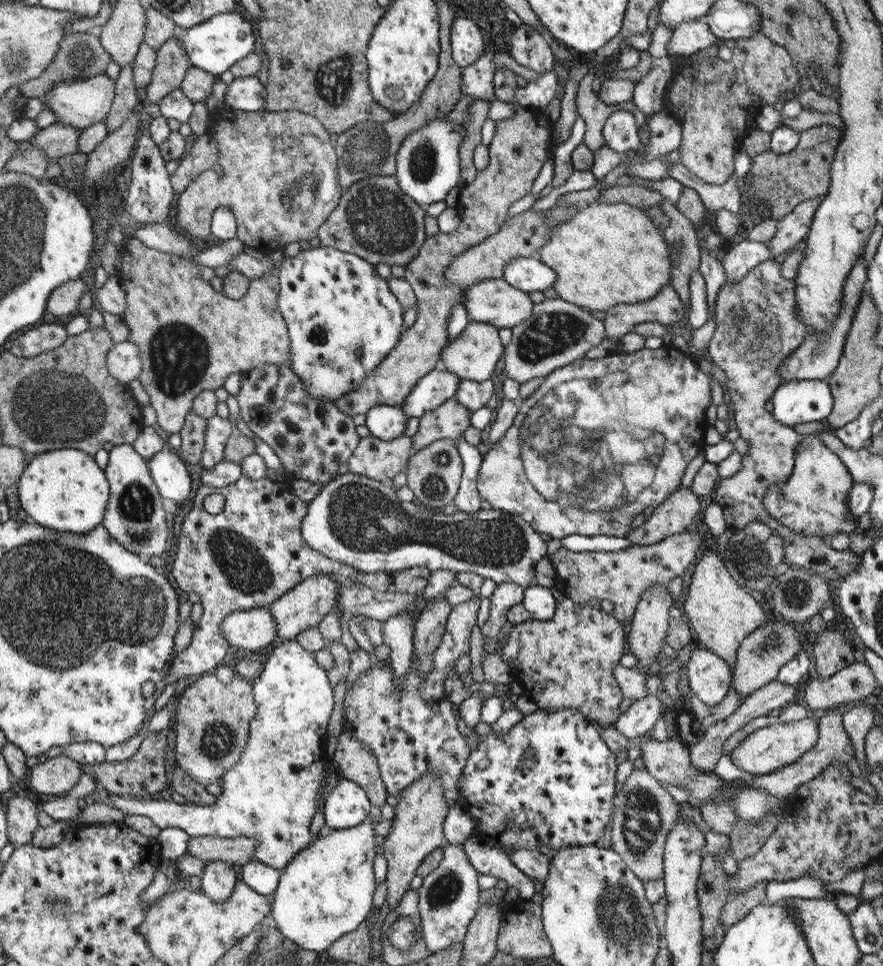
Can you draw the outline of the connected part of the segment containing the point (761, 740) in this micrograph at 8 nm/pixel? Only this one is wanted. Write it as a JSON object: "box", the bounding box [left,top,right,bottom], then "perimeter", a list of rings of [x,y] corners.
{"box":[729,716,819,776],"perimeter":[[[807,716],[803,720],[795,720],[795,722],[781,720],[775,724],[771,722],[767,728],[755,730],[729,756],[737,768],[751,772],[751,774],[767,776],[771,772],[777,772],[777,770],[787,768],[789,764],[795,764],[797,760],[801,760],[801,756],[805,756],[805,752],[811,752],[817,746],[817,740],[819,740],[819,718],[817,718],[817,722],[811,716]]]}

